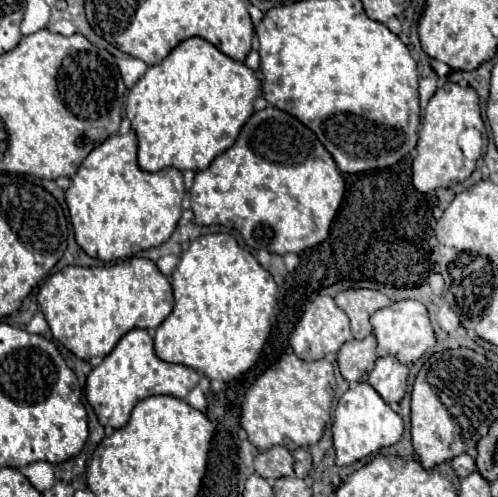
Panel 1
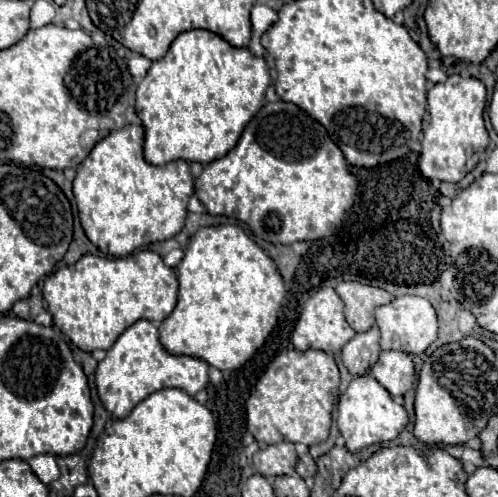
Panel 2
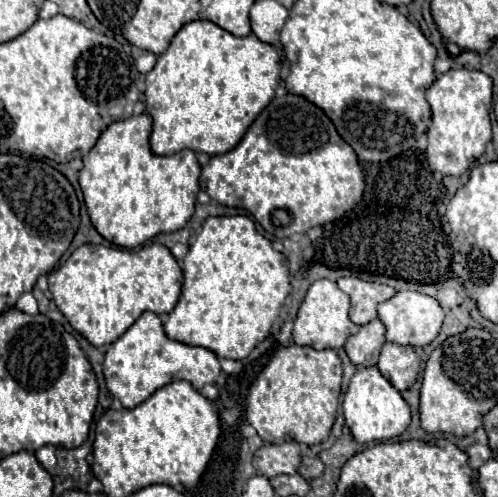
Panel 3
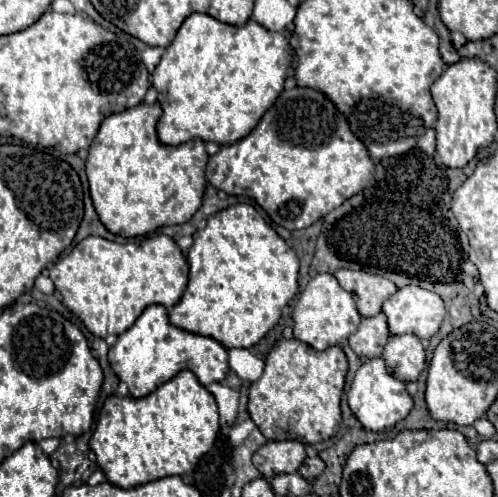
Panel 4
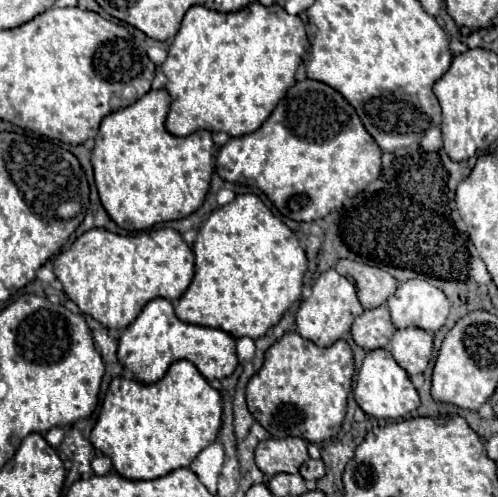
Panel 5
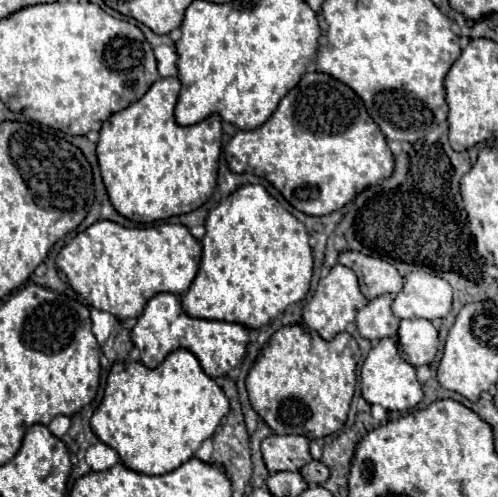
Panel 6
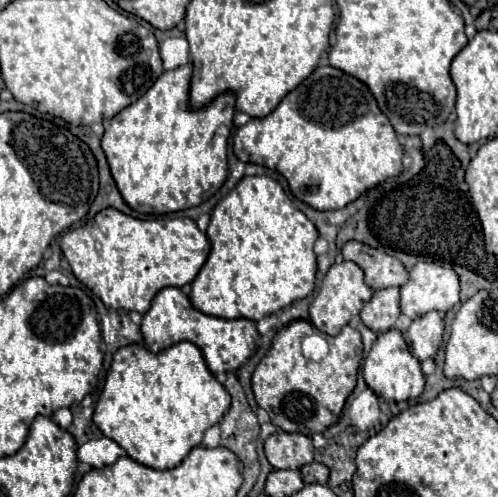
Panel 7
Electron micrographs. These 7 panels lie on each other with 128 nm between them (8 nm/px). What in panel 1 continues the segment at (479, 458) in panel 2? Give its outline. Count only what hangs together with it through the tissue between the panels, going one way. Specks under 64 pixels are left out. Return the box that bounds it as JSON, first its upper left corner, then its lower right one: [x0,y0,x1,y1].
[452,454,476,478]

